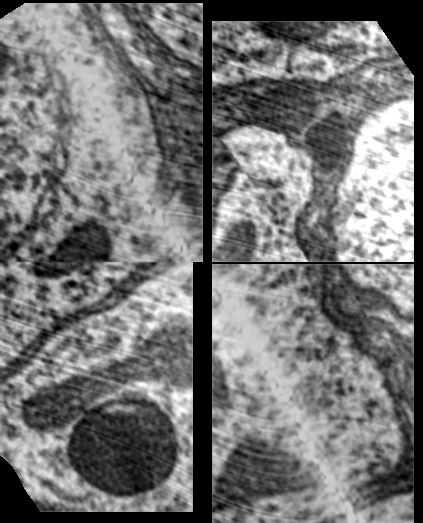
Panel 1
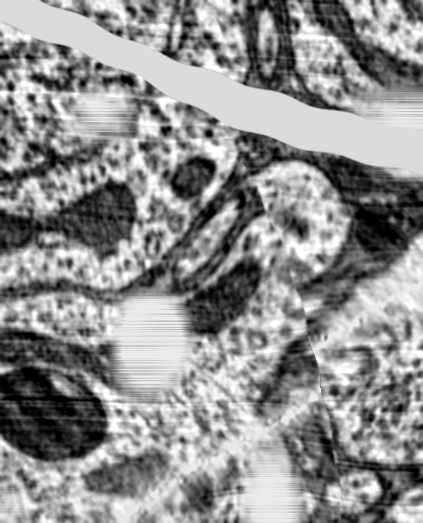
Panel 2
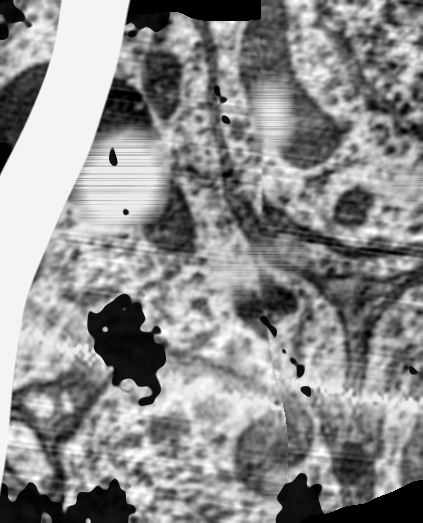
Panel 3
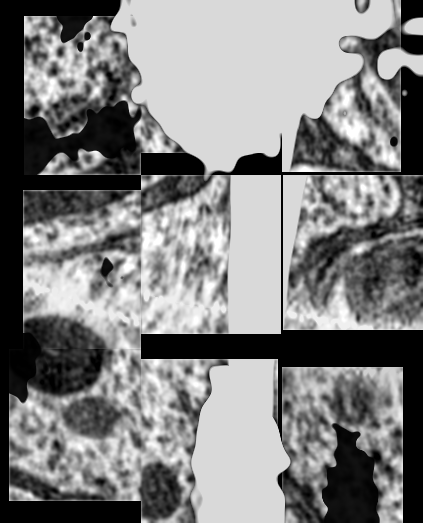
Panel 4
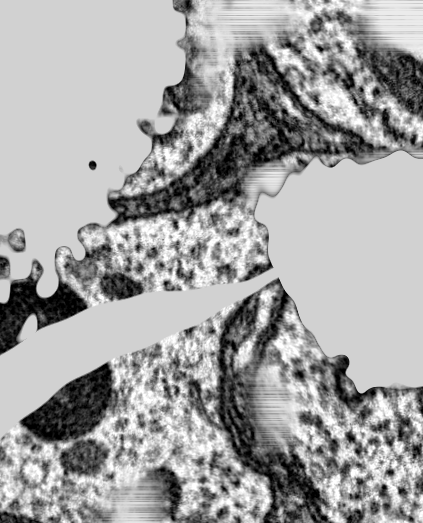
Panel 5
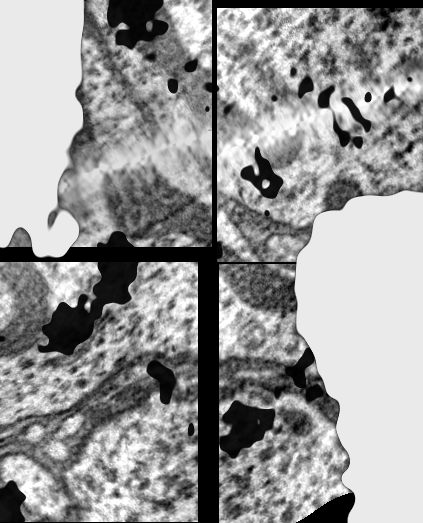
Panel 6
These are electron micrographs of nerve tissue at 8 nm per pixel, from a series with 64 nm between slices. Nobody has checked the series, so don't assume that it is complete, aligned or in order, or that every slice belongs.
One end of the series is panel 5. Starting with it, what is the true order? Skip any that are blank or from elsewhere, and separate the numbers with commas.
5, 4, 3, 6, 2, 1

